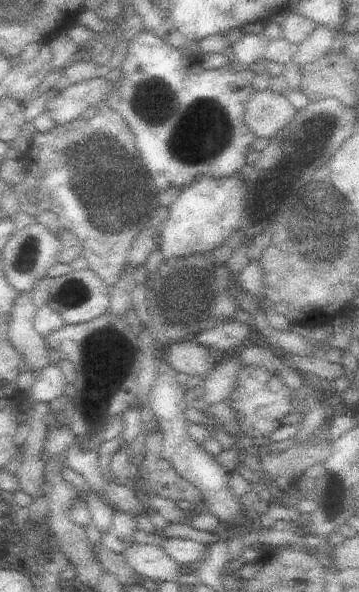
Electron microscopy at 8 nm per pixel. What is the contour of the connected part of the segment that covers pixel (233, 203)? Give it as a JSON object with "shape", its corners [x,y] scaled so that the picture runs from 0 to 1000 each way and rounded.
{"shape":[[[666,296],[624,301],[563,301],[538,307],[515,323],[504,323],[471,351],[471,363],[451,383],[448,427],[454,443],[476,436],[521,436],[543,429],[582,431],[596,421],[618,416],[660,389],[688,350],[688,314]]]}

